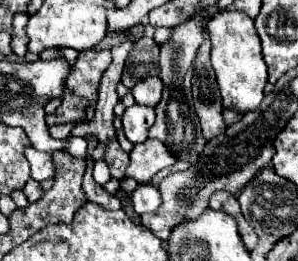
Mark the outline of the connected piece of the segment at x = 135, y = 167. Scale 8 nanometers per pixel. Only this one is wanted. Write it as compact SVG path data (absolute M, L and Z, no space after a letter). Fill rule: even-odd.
M155 138L136 144L130 152L130 164L126 168L126 178L134 178L138 184L146 184L154 174L172 166L176 158L166 150L166 146Z

